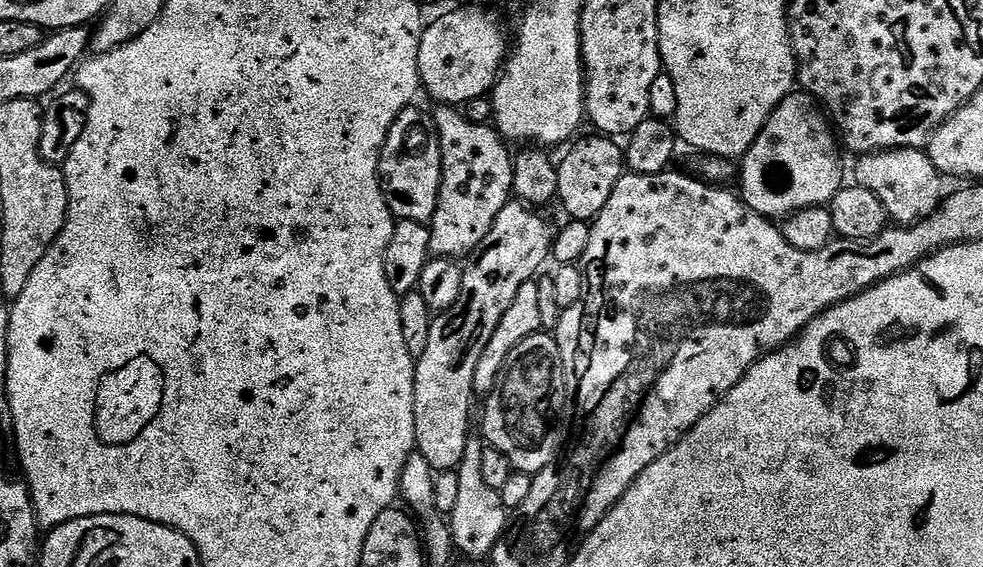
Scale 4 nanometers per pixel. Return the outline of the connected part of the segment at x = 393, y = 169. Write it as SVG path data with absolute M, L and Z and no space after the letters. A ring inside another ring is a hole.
M409 106L402 110L402 114L398 114L390 126L390 134L386 134L380 155L380 189L384 192L386 206L390 206L397 221L428 224L434 218L434 210L438 206L442 150L433 117L416 107Z

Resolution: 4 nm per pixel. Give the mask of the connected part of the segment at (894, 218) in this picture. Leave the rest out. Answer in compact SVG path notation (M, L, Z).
M895 148L889 152L870 152L859 157L855 183L870 190L886 210L889 221L896 226L907 226L924 220L944 200L946 177L930 162L927 151L918 148Z

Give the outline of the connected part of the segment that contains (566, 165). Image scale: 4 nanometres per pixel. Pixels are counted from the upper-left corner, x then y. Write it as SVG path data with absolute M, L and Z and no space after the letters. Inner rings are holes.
M592 134L589 140L577 139L567 149L564 161L559 161L558 174L558 204L561 204L573 220L591 222L606 206L606 198L610 198L610 190L620 181L626 172L626 156L615 139L605 138L600 134ZM573 147L573 148L572 148ZM572 148L572 149L571 149Z

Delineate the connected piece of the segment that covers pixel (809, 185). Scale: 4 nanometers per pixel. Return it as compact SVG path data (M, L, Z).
M803 90L793 91L792 95L786 97L772 111L758 138L750 146L750 150L744 153L742 157L744 165L741 163L738 168L739 195L747 208L769 218L777 218L776 216L787 218L798 210L831 205L833 198L845 183L844 172L840 169L839 151L841 152L841 149L838 147L837 137L816 101Z

